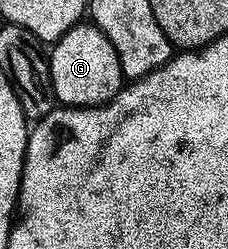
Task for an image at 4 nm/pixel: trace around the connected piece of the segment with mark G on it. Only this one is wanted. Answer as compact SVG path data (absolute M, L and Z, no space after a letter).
M92 22L76 24L74 28L62 34L57 43L52 45L47 59L53 98L58 105L96 108L97 105L111 100L123 87L119 54L115 54L115 46L111 46L107 34L100 32Z

